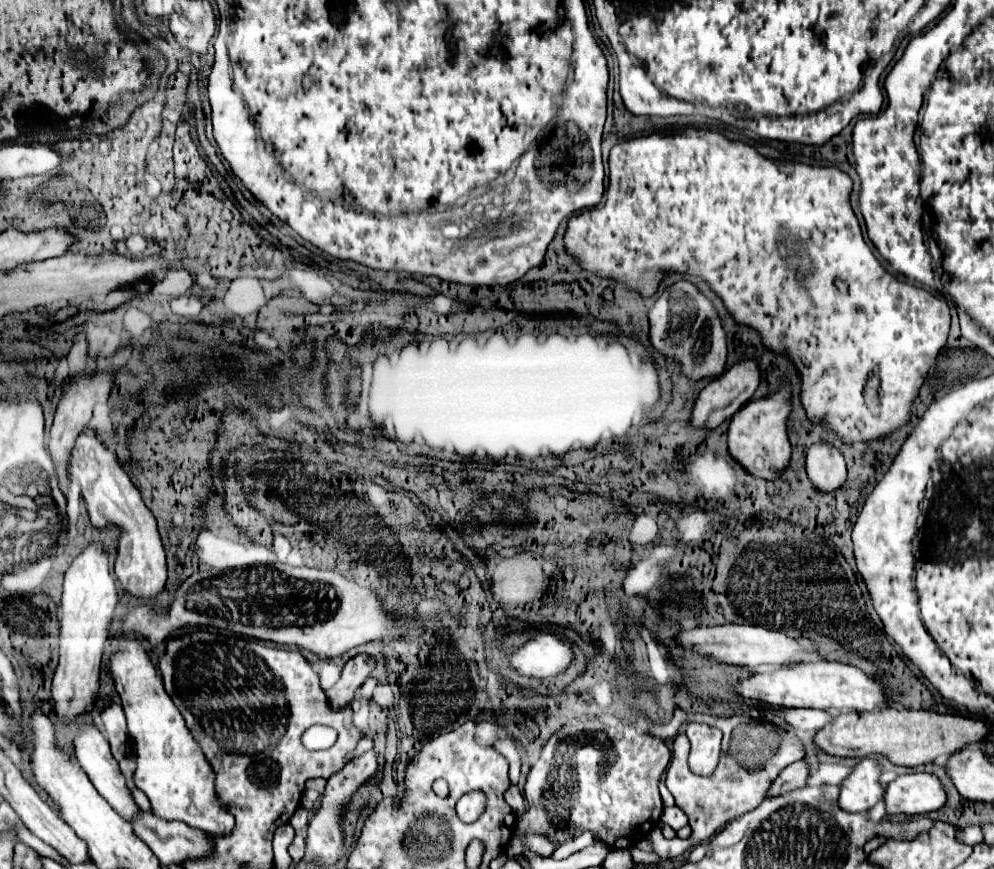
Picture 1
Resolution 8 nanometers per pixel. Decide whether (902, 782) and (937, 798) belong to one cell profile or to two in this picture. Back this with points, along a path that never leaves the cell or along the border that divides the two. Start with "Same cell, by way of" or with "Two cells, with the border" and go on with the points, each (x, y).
Same cell, by way of (917, 792)

